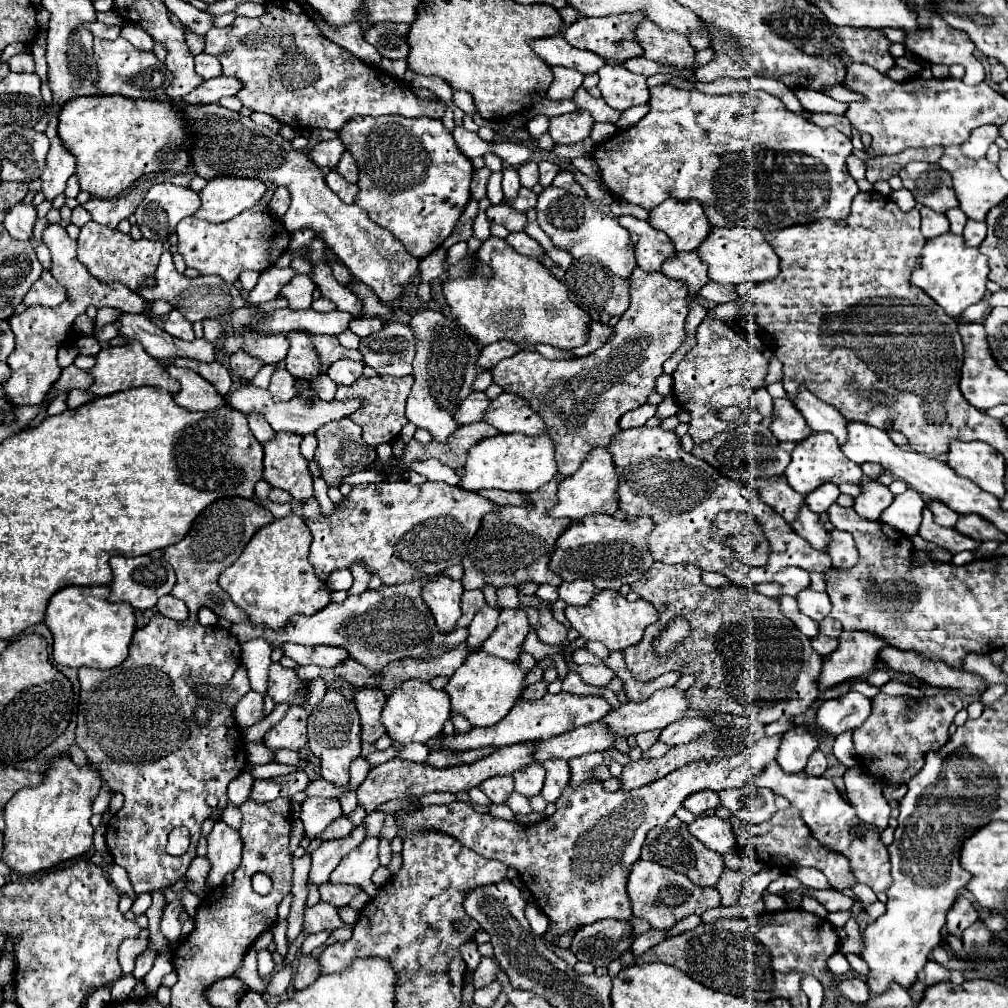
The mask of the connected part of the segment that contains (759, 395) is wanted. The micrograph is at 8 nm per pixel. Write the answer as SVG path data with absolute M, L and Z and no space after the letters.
M757 388L753 392L753 404L761 412L761 416L771 416L771 412L773 412L773 398L769 396L769 392L765 388Z

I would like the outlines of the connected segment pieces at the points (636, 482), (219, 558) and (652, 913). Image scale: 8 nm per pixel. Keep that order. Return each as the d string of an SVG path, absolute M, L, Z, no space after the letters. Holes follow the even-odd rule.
M631 428L621 430L613 436L609 444L613 462L619 474L619 502L629 518L649 516L655 522L655 530L649 536L649 550L657 562L665 564L695 564L707 572L719 572L727 576L737 586L751 586L751 568L735 558L735 550L723 540L715 540L715 516L719 512L747 512L757 518L769 540L771 552L765 572L779 572L785 566L797 566L807 572L827 572L831 568L831 558L827 552L815 550L807 540L799 538L785 520L775 514L761 498L755 488L739 484L721 476L707 462L683 452L675 432L665 432L657 428Z
M221 498L215 504L211 504L193 524L193 528L189 530L189 534L173 546L167 546L163 550L163 558L173 566L177 580L179 580L179 588L173 588L171 594L179 600L183 600L187 604L187 608L191 612L197 612L201 606L209 606L219 618L225 618L233 624L245 622L247 614L243 614L243 610L239 610L239 606L235 606L231 602L231 598L219 588L217 578L219 574L231 566L243 552L243 548L249 544L249 540L255 536L257 528L257 516L259 516L259 528L271 524L275 518L267 508L261 508L255 500L245 500L245 498ZM207 596L217 596L221 602L215 602Z
M637 860L631 866L627 894L631 900L633 916L647 920L655 930L667 930L681 918L691 914L701 916L705 910L719 906L719 900L721 900L715 888L699 888L687 876L651 860Z

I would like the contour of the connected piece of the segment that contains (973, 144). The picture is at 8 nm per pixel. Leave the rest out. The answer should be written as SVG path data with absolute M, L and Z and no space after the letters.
M979 126L965 144L961 144L963 154L967 154L969 158L983 158L985 150L989 148L989 144L995 142L995 138L999 136L999 126Z

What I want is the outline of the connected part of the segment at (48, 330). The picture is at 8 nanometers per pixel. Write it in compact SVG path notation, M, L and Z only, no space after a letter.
M51 224L43 232L43 242L51 250L51 258L53 258L51 274L65 288L67 300L55 308L41 308L41 306L27 308L23 314L15 314L9 320L9 326L15 334L15 350L7 358L7 364L11 368L11 378L3 382L3 390L5 390L7 400L13 406L41 404L45 400L47 390L61 376L61 368L57 366L57 348L69 340L73 320L79 314L83 314L89 306L95 306L95 308L111 306L111 308L123 308L123 312L137 312L137 314L145 312L145 298L127 290L127 286L119 282L101 284L85 270L85 266L77 260L77 242L67 238L67 232L63 226Z

